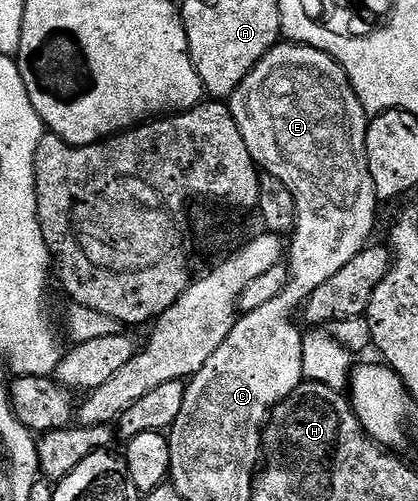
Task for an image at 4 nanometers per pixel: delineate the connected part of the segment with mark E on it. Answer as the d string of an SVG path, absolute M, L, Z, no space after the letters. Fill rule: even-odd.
M276 44L247 73L245 80L231 95L229 105L233 112L233 120L237 120L237 128L245 136L245 140L249 142L249 152L253 156L255 165L262 168L266 173L277 176L277 180L281 180L281 184L291 193L295 201L293 233L289 238L289 276L299 278L299 270L327 270L327 266L331 266L331 276L341 272L341 268L345 268L345 264L349 264L349 260L353 260L353 256L357 256L357 252L361 252L364 246L368 245L370 238L367 237L375 230L375 209L381 205L381 199L375 192L373 176L369 172L369 160L367 159L369 115L361 104L359 91L351 87L351 76L343 71L343 65L340 62L336 62L330 54L326 54L323 50L298 44ZM255 134L264 134L267 137L267 142L257 142Z

